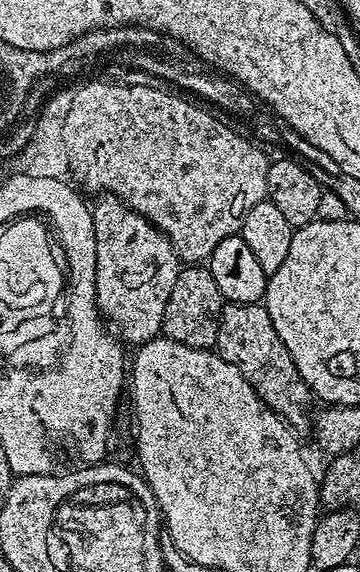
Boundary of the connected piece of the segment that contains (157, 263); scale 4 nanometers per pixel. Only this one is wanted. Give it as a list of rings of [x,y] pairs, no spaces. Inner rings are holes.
[[[102,193],[92,207],[95,224],[95,288],[97,308],[105,318],[121,330],[121,338],[133,348],[150,342],[162,333],[161,325],[179,269],[179,259],[169,238],[150,224],[149,219],[125,206],[114,194]]]

